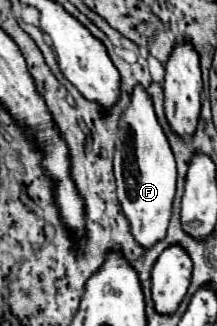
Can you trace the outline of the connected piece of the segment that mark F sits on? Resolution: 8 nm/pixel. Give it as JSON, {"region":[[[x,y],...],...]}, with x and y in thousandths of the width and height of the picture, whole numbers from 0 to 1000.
{"region":[[[627,258],[599,288],[599,319],[553,356],[544,429],[525,466],[525,540],[544,571],[544,613],[581,669],[599,675],[608,718],[654,755],[700,755],[756,730],[793,613],[811,583],[811,497],[774,423],[719,362],[700,294],[654,258]]]}

